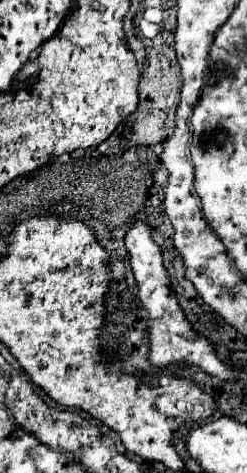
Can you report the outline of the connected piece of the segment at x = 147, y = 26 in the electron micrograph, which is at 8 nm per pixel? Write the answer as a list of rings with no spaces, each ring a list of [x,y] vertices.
[[[142,19],[139,23],[139,30],[148,39],[155,38],[160,33],[161,27],[158,24]]]

